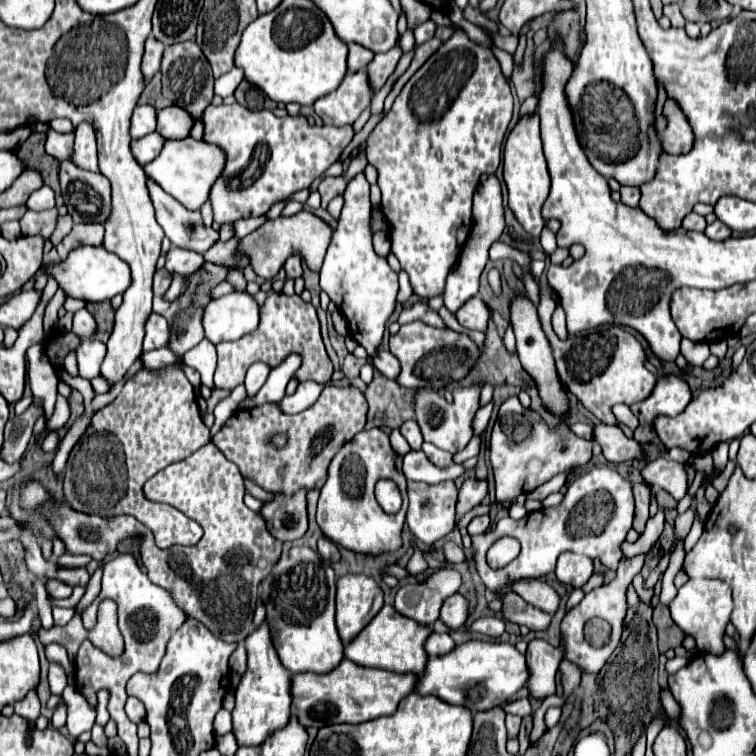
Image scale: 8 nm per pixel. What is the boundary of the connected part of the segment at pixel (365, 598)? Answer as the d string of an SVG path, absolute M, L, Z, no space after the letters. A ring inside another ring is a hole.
M345 574L336 583L335 622L343 642L359 634L383 606L381 586L363 574Z

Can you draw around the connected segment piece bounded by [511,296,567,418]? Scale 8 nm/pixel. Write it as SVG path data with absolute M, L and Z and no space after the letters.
M515 296L513 304L511 304L511 326L513 326L515 336L517 336L517 354L519 354L519 360L521 360L523 368L537 382L537 388L539 388L539 394L541 394L545 406L555 416L563 418L563 414L567 412L567 396L561 388L561 382L559 382L559 376L557 376L557 370L555 370L555 360L553 360L551 346L549 346L549 342L547 342L547 338L541 330L537 308L531 304L531 300L527 296Z

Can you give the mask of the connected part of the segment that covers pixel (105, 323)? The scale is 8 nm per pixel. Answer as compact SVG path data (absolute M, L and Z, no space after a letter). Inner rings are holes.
M89 302L87 310L95 314L97 318L97 334L95 338L101 342L107 342L107 338L111 336L113 330L113 320L115 320L115 308L111 306L111 302Z

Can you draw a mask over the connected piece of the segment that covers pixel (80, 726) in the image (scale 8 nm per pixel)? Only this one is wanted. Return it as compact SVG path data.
M67 686L63 690L63 702L69 706L67 716L67 730L73 738L83 734L85 730L91 730L95 724L95 710L87 704L87 700L75 690L75 686Z

